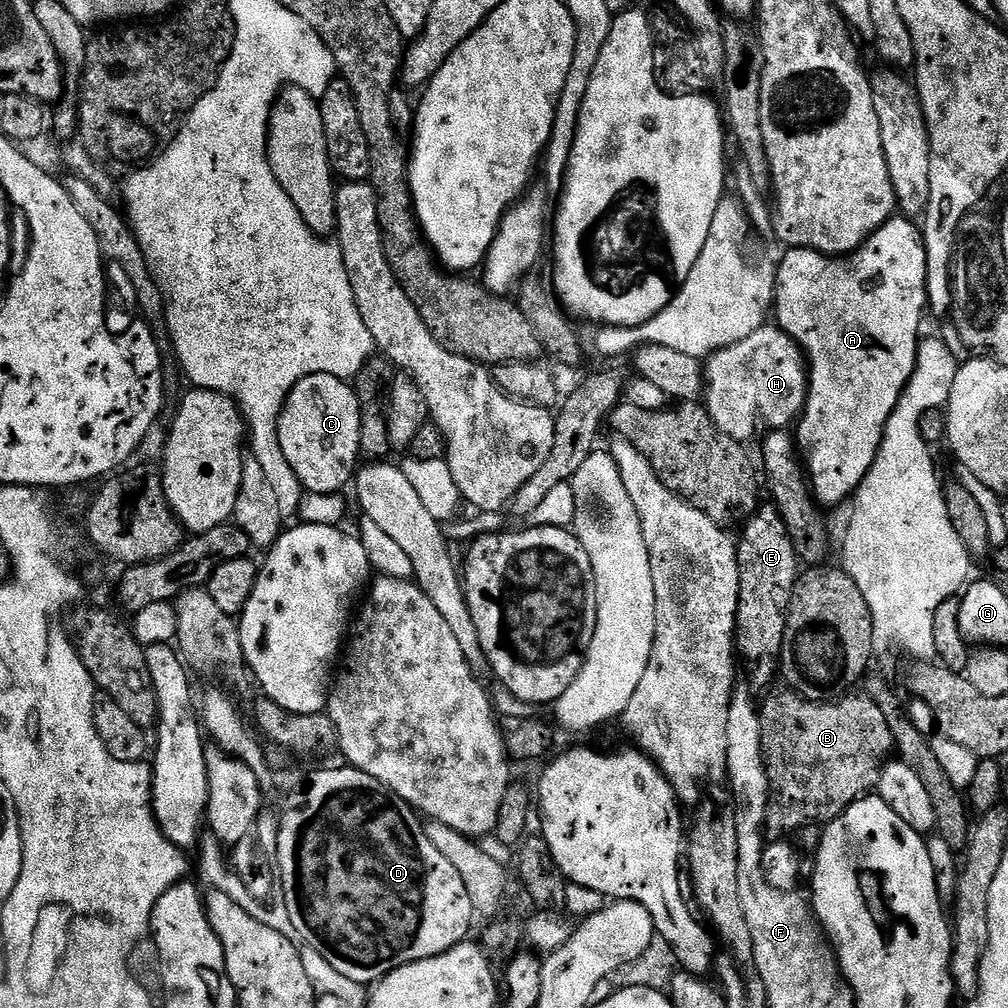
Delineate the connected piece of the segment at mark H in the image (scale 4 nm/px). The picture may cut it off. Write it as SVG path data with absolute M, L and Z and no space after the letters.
M765 326L754 330L750 338L742 338L742 342L707 357L702 404L719 432L749 442L760 424L784 430L799 417L808 397L808 375L806 357L799 344L778 326Z

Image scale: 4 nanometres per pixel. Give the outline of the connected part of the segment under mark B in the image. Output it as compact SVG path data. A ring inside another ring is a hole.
M776 686L764 698L764 704L762 700L758 708L762 726L762 754L770 784L764 826L773 837L791 837L800 827L808 824L827 825L829 820L838 819L854 801L877 787L880 771L893 755L896 743L890 734L890 726L886 726L882 710L878 710L869 696L845 694L821 702L807 700L790 687Z

